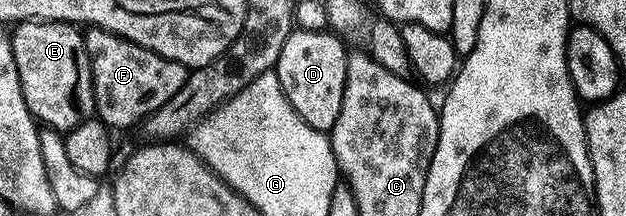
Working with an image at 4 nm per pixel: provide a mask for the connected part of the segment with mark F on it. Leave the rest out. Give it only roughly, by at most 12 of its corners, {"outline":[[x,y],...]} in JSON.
{"outline":[[92,27],[92,107],[110,130],[148,121],[190,69]]}

